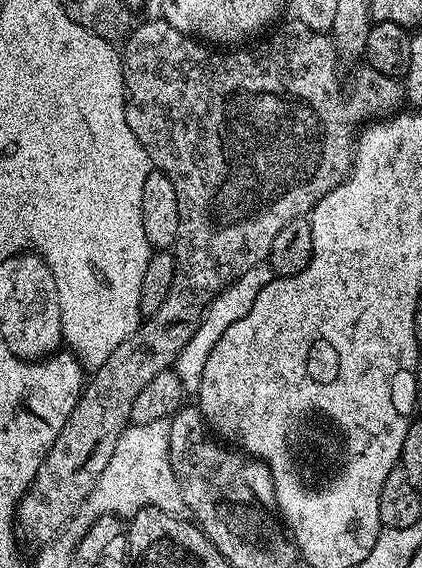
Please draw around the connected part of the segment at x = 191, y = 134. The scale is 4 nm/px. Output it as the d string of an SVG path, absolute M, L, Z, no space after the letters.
M161 18L150 20L147 24L140 24L131 31L120 48L124 86L126 87L126 121L132 134L136 134L140 146L144 146L151 165L157 171L162 172L168 178L168 182L172 182L172 190L176 190L176 206L180 206L178 237L172 249L176 274L172 278L172 290L168 290L168 298L164 298L160 310L156 310L154 316L143 319L136 331L124 342L120 342L120 346L116 346L116 350L112 350L112 354L108 357L108 362L104 362L104 366L93 369L91 376L94 377L91 380L89 377L68 422L64 422L64 430L60 430L60 434L56 434L56 442L52 442L36 478L30 484L30 490L22 496L22 500L18 503L17 531L23 537L26 535L34 543L34 546L47 544L82 509L82 504L88 498L92 486L96 486L100 474L104 474L104 466L108 466L108 462L112 462L112 450L116 450L116 442L120 438L120 434L124 434L124 430L131 425L132 402L136 402L140 390L144 390L144 386L148 386L148 382L152 382L152 378L156 378L156 374L167 371L180 354L180 350L184 350L184 346L188 346L188 338L192 338L192 334L196 334L196 326L200 326L206 307L228 285L236 282L236 278L240 278L240 274L244 274L244 270L252 270L252 266L263 263L269 257L272 241L276 239L276 234L280 234L280 230L284 230L284 226L288 226L288 222L303 219L314 209L316 202L320 202L320 198L324 198L324 194L336 190L336 186L340 186L342 181L349 176L350 166L354 162L358 120L366 122L371 118L385 118L399 111L406 99L401 79L380 74L380 70L369 66L361 66L362 68L355 70L354 89L351 90L350 97L346 97L342 93L342 84L338 81L340 53L335 48L334 41L327 33L317 32L297 22L279 23L269 35L262 38L267 38L267 40L259 39L253 46L246 46L241 50L226 51L215 50L213 47L199 42L193 36L184 35L183 32L176 30L168 21Z

